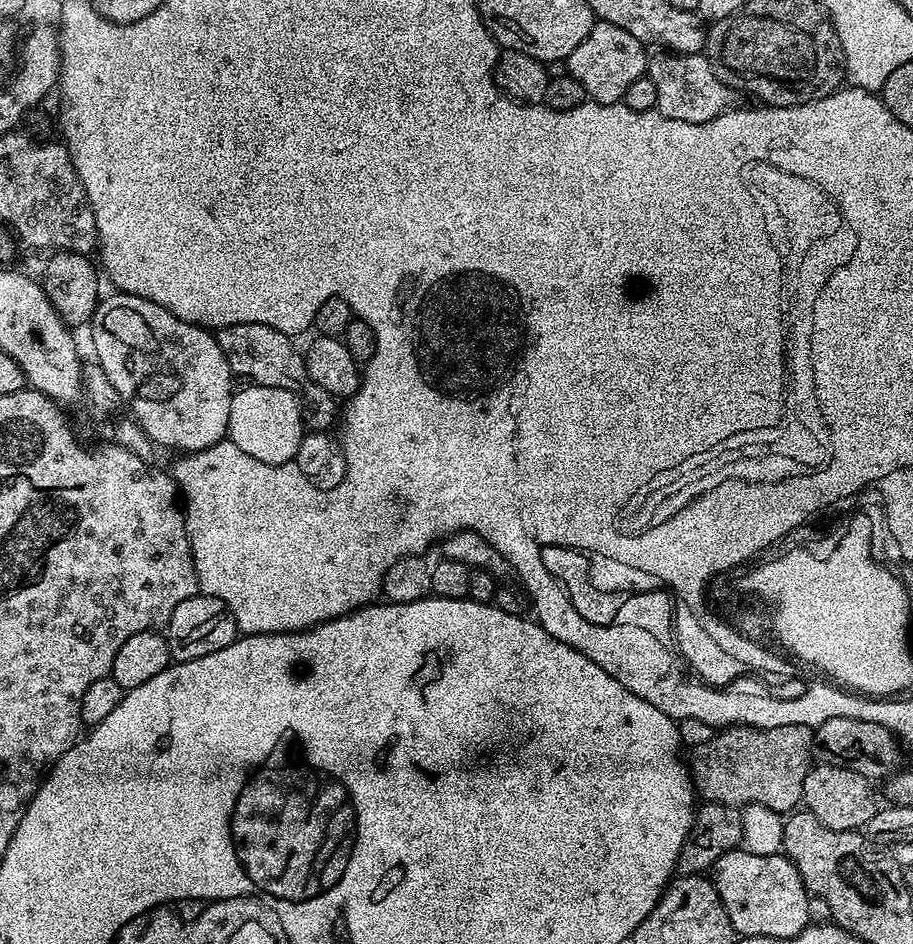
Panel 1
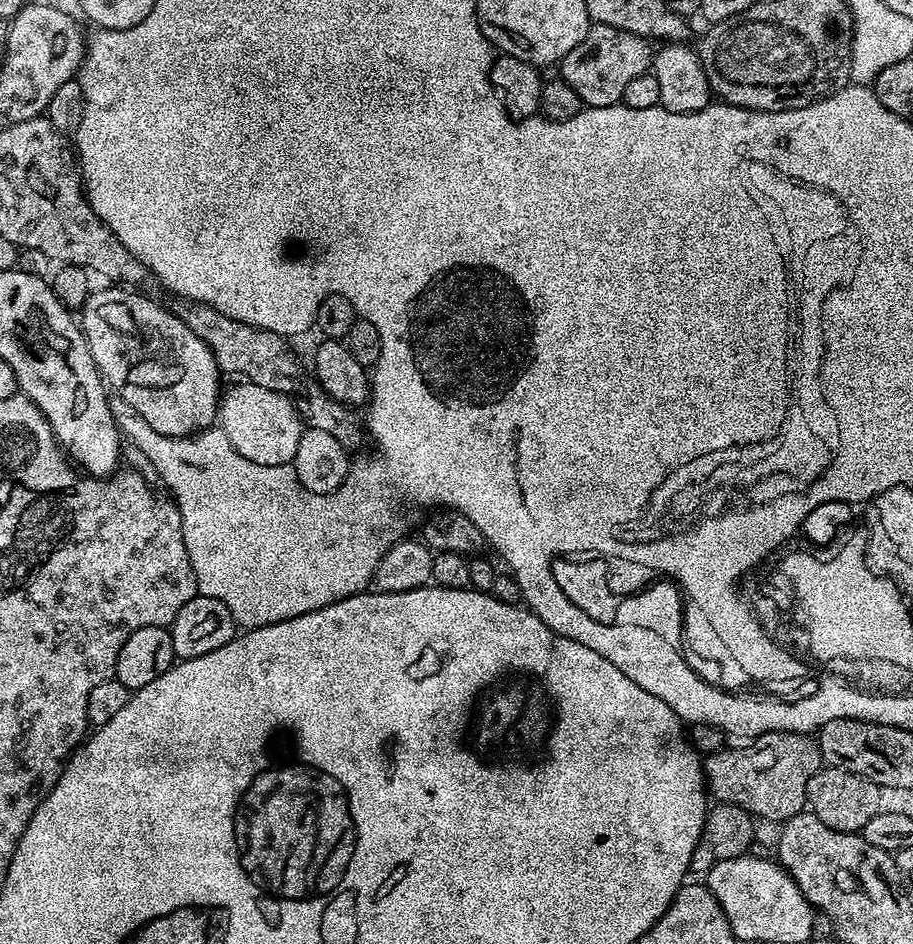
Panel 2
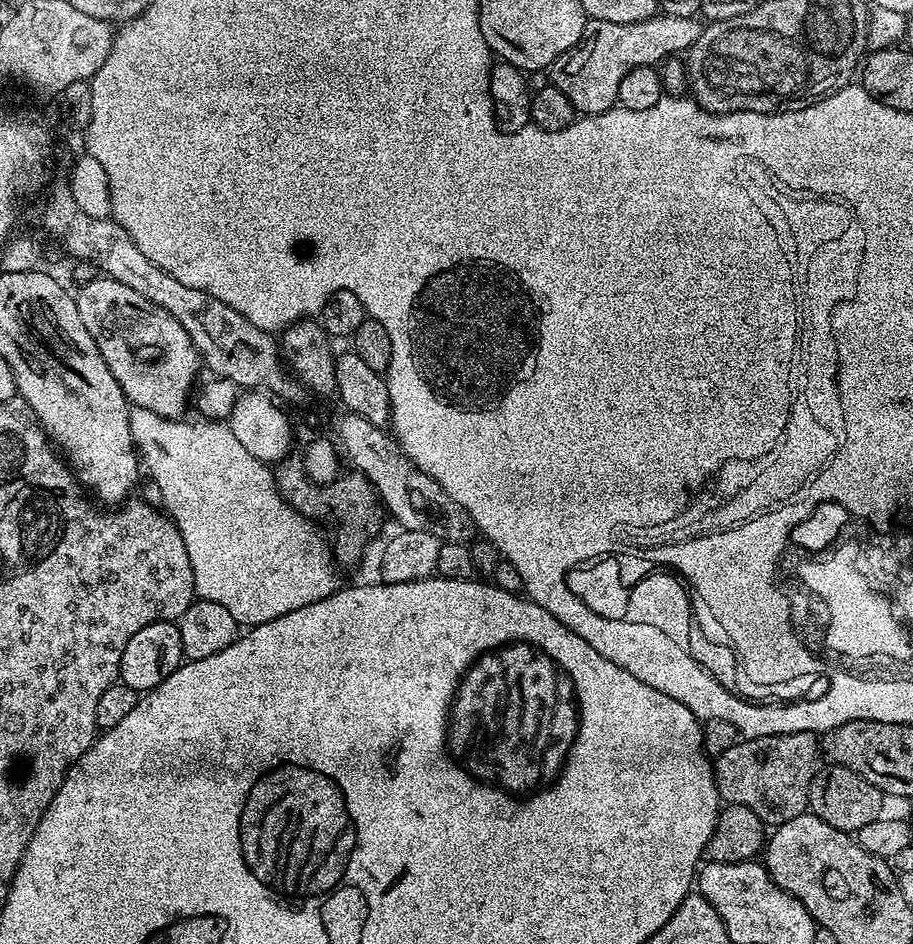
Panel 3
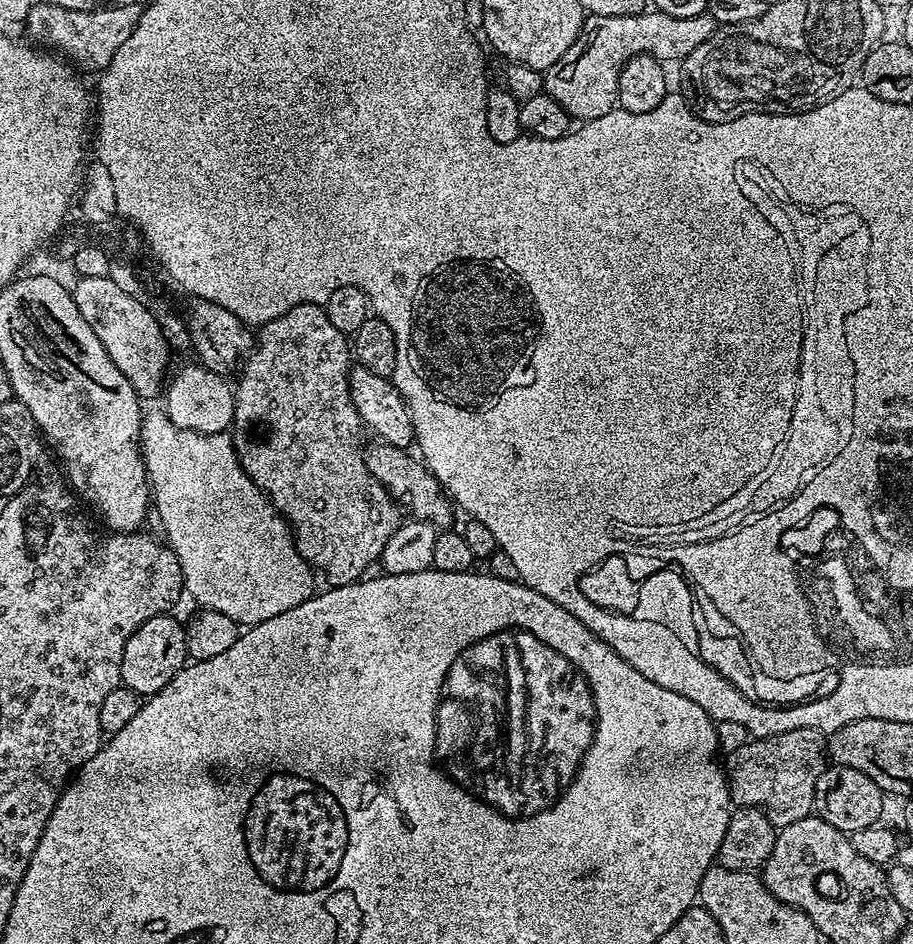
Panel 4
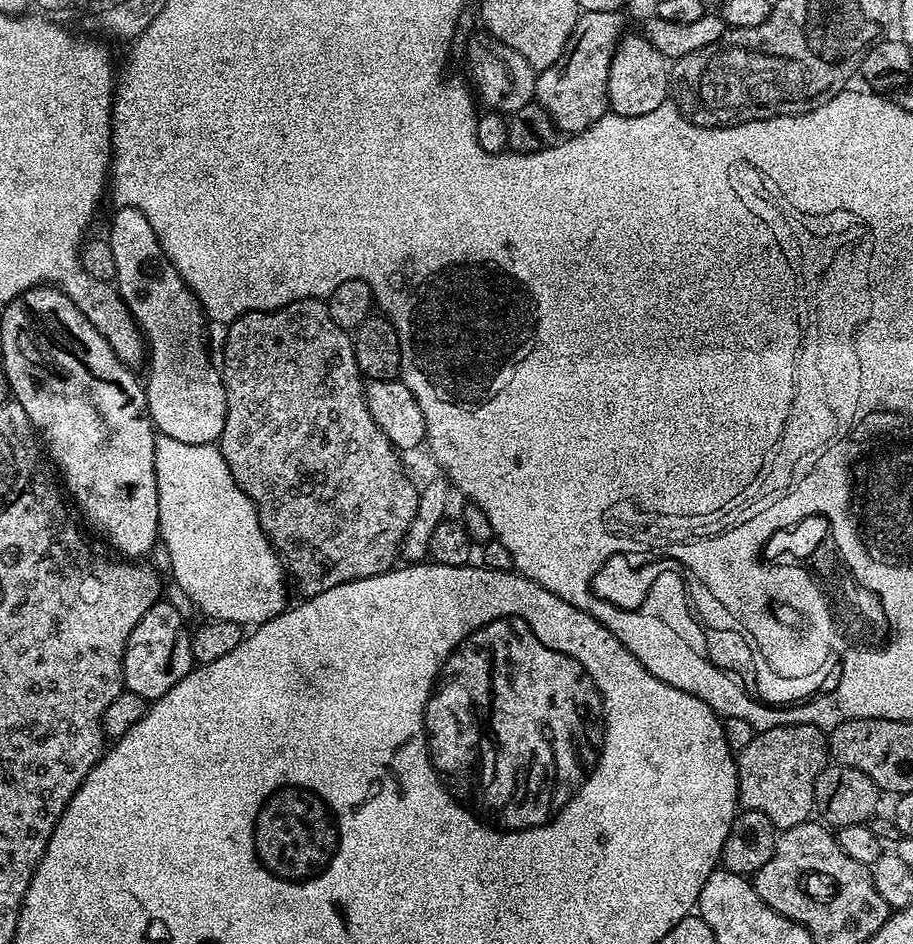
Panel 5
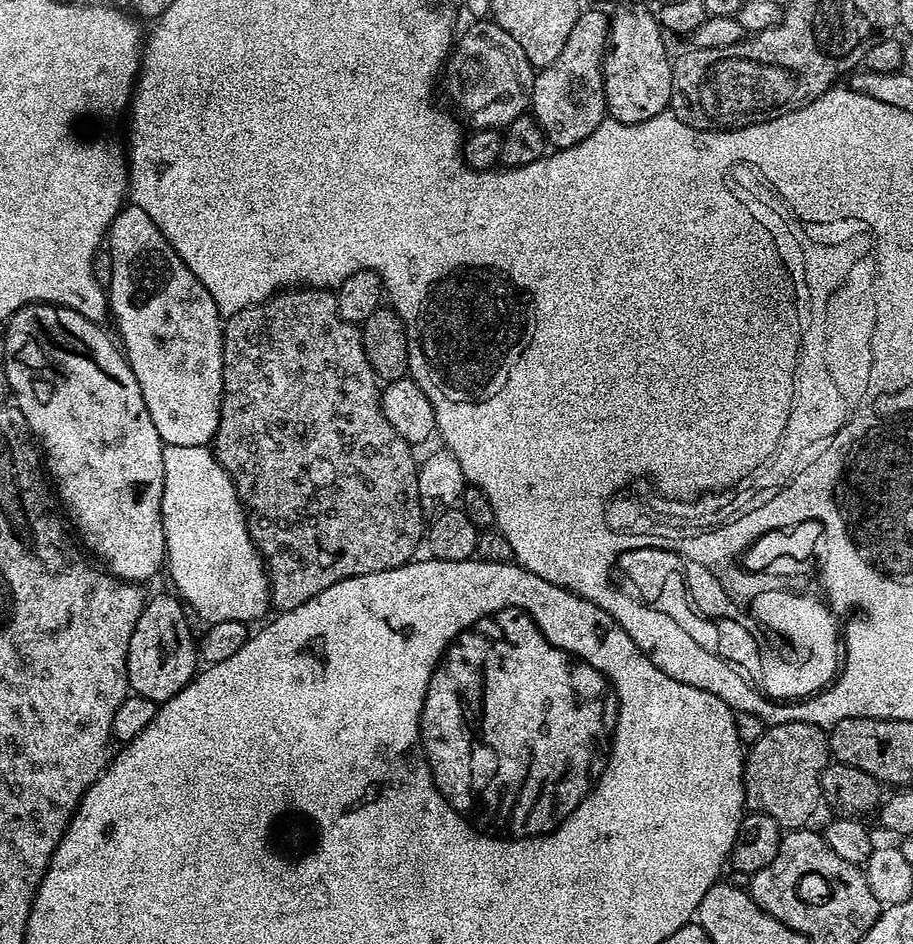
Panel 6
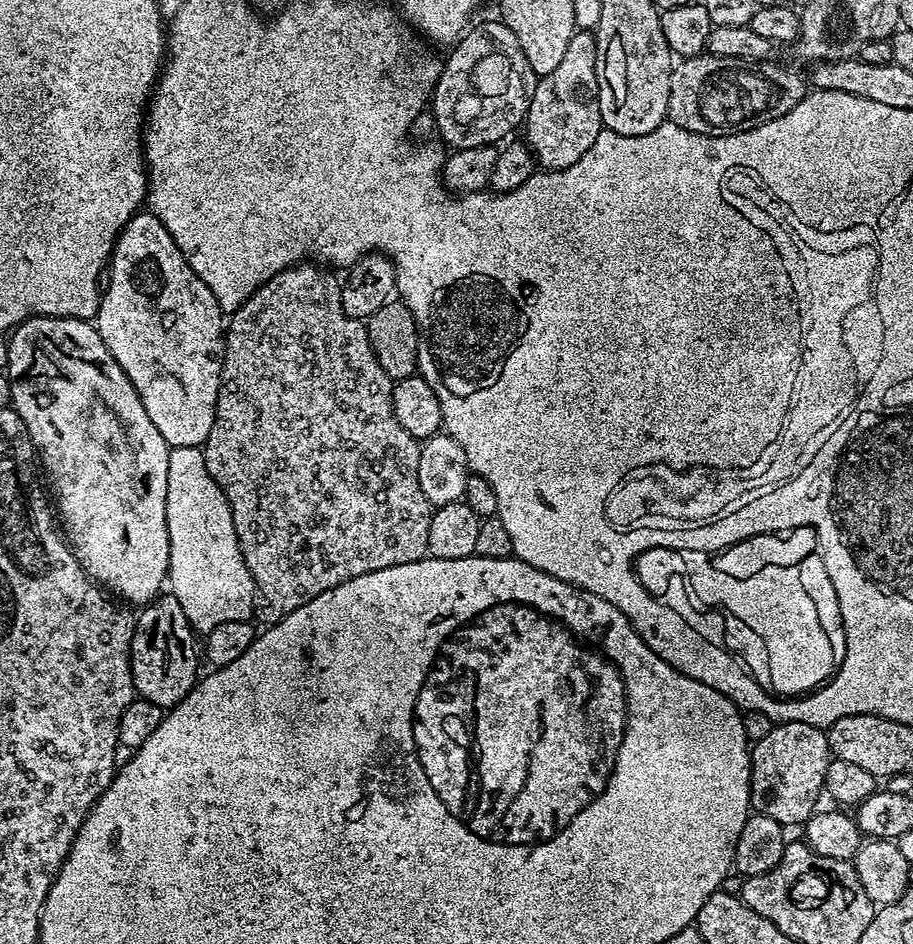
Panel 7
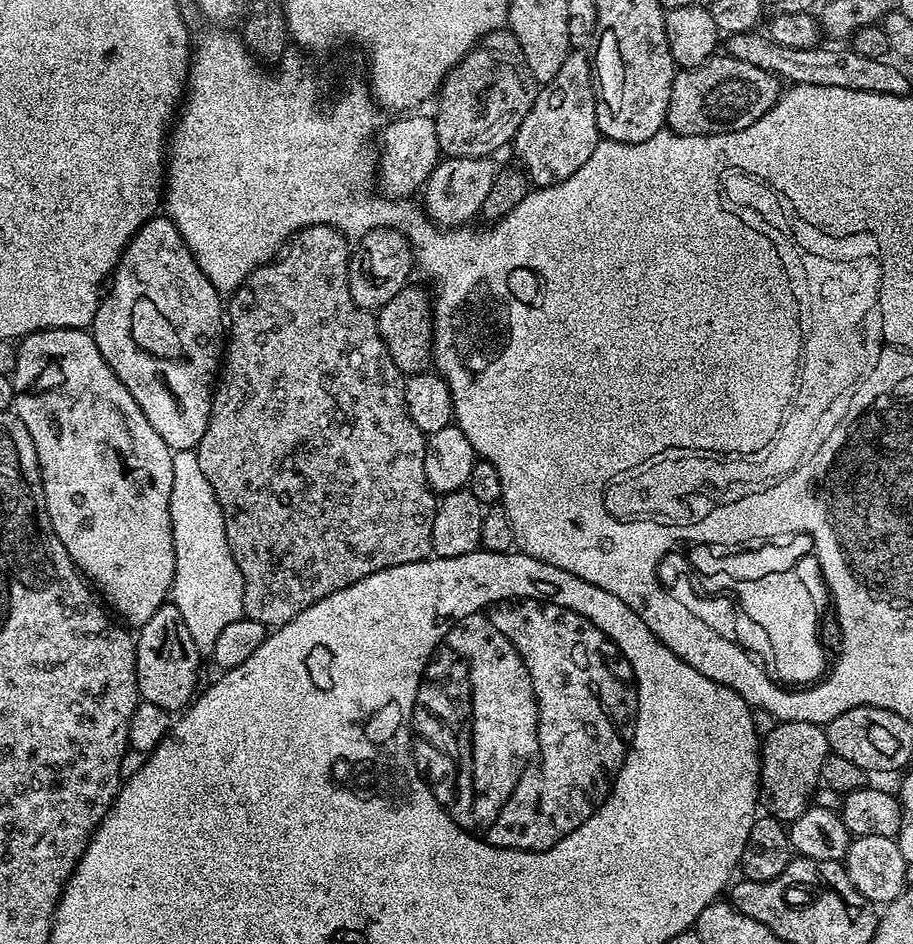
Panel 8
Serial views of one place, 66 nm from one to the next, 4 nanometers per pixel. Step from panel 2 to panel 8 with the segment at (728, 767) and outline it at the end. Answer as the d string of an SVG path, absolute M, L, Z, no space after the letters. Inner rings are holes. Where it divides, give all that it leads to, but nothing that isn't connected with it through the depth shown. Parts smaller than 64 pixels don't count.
M786 720L777 723L774 730L768 736L763 737L760 746L760 800L766 807L767 815L781 821L791 822L798 819L810 806L808 800L815 790L816 784L821 783L820 771L824 765L824 759L830 755L828 746L828 733L819 724L810 722L794 722Z

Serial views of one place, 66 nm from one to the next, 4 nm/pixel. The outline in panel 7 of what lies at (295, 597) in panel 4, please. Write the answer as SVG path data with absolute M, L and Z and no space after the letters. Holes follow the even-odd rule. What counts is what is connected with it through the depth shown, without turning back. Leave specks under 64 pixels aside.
M174 448L168 453L168 477L166 478L166 530L170 538L170 562L168 563L167 587L170 589L170 595L178 598L186 618L191 622L193 629L197 633L206 634L214 630L214 626L222 626L222 622L234 622L235 620L248 620L253 615L256 602L256 583L242 558L242 550L238 542L238 534L234 530L234 518L232 517L232 507L228 505L228 499L218 482L210 478L206 470L204 453L200 448Z

